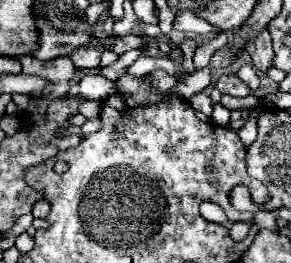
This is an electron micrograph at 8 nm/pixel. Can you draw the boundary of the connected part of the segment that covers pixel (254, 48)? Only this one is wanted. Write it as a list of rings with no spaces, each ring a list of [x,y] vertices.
[[[263,30],[249,46],[249,56],[253,60],[253,66],[267,74],[267,70],[273,66],[273,46],[271,46],[271,36],[269,36],[269,30]]]

